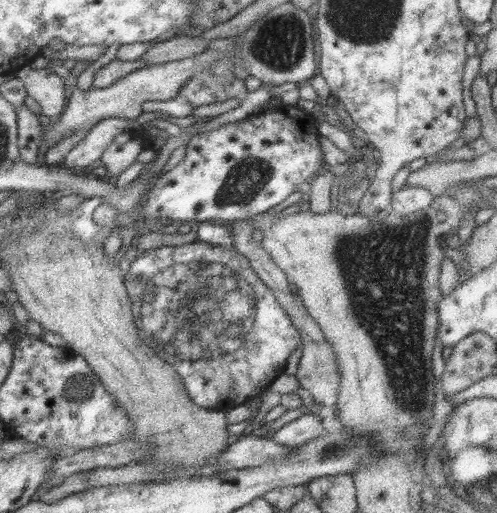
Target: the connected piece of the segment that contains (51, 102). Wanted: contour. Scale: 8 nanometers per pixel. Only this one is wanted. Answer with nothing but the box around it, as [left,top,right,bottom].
[16,65,69,120]

